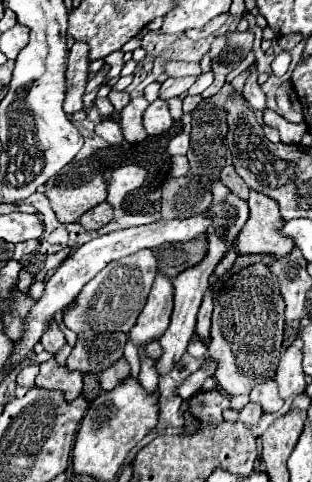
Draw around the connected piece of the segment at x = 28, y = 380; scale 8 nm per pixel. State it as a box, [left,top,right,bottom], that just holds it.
[18,364,38,388]

